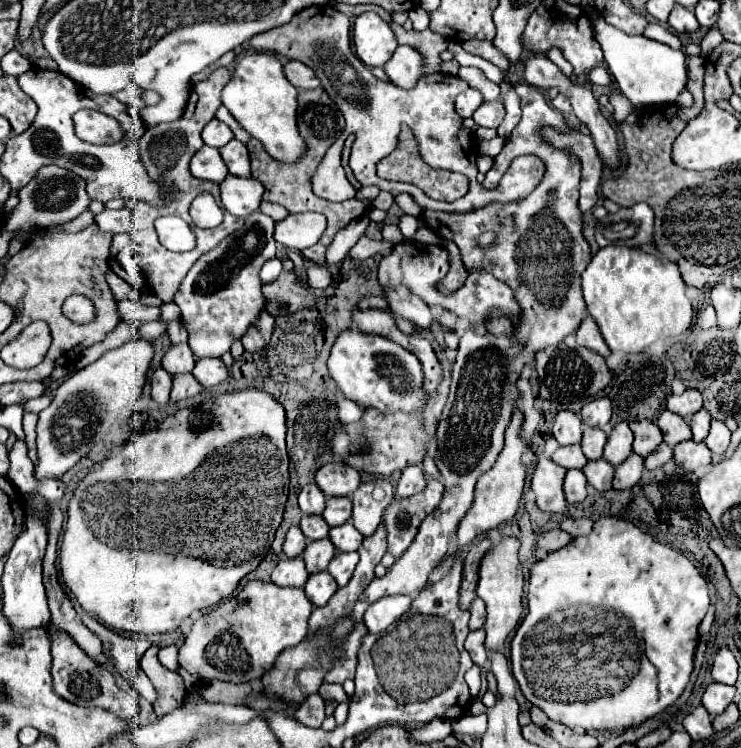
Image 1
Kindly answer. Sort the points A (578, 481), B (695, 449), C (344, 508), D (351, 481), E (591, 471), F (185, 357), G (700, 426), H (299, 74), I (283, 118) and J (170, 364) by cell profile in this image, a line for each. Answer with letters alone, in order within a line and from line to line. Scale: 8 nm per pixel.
A
B
C
D
E
F J
G
H
I

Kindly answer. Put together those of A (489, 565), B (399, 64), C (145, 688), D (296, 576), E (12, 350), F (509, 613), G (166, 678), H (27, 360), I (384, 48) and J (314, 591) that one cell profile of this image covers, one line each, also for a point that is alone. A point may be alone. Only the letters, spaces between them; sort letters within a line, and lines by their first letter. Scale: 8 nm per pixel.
A F
B
C
D
E H
G
I
J

